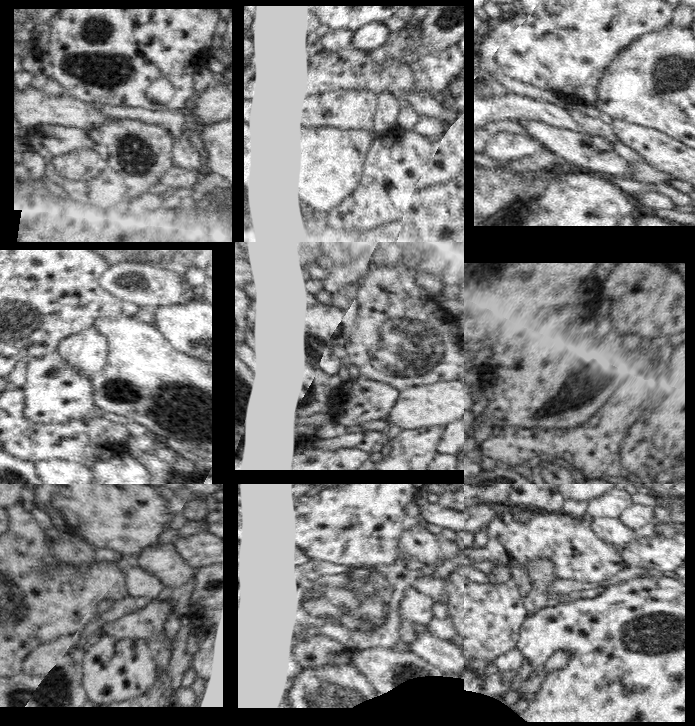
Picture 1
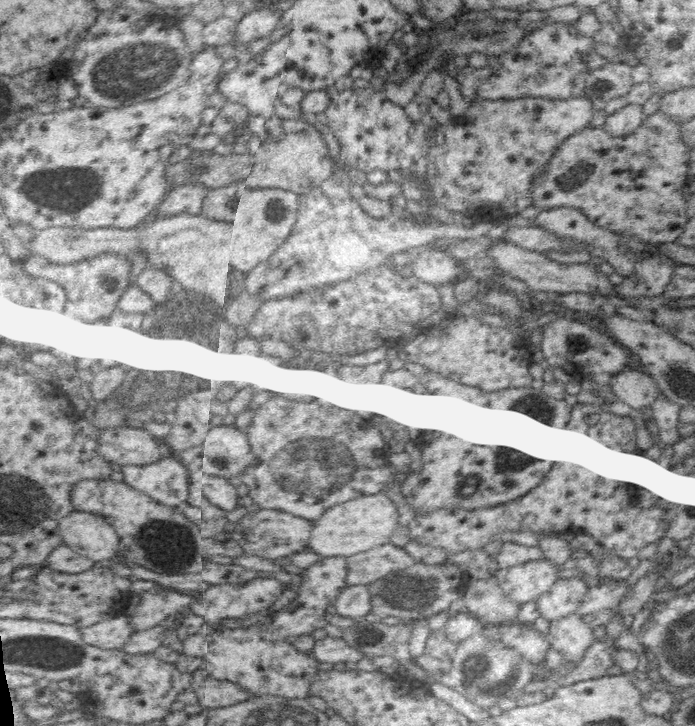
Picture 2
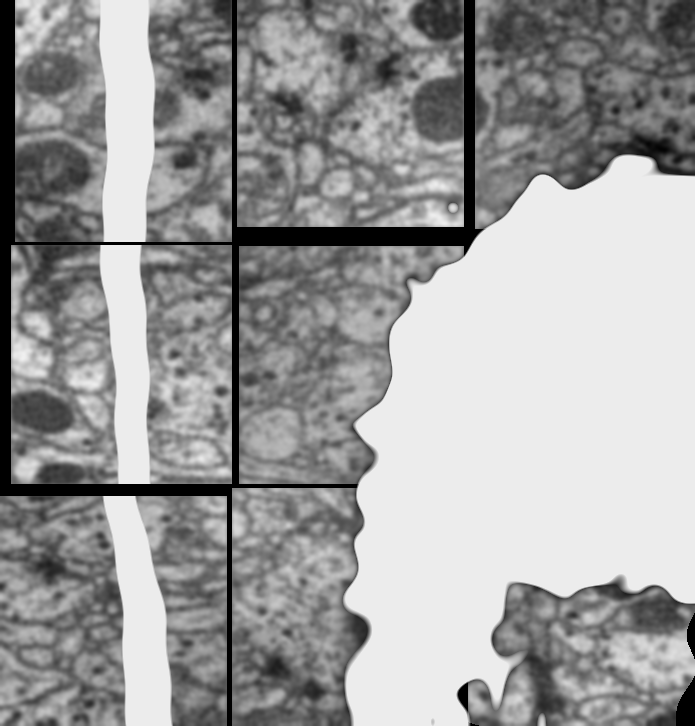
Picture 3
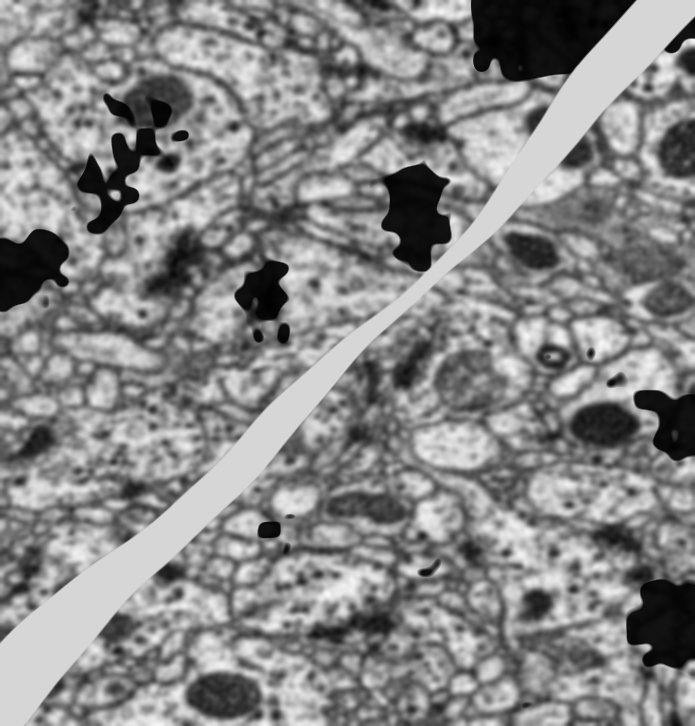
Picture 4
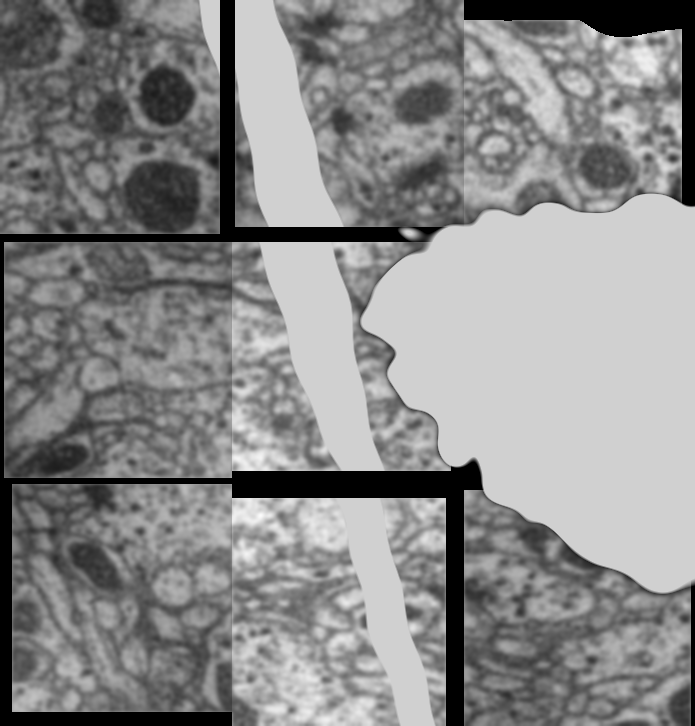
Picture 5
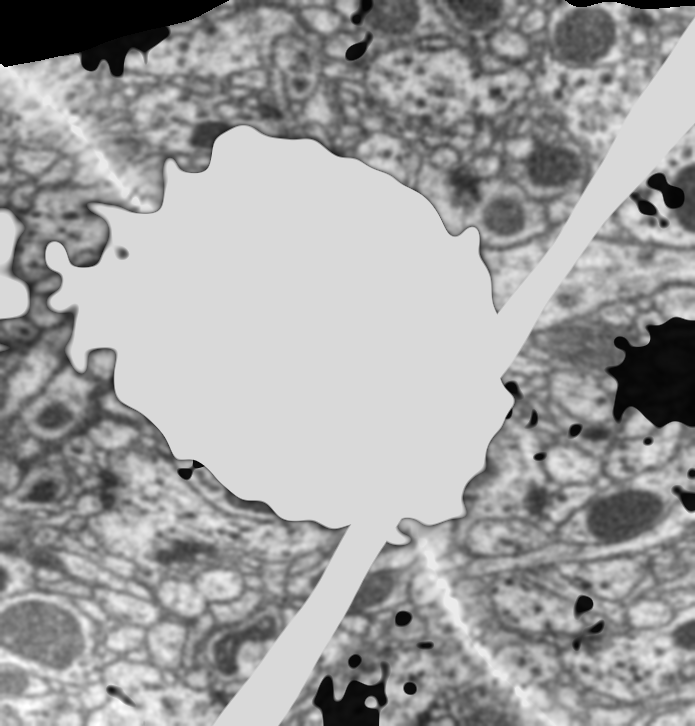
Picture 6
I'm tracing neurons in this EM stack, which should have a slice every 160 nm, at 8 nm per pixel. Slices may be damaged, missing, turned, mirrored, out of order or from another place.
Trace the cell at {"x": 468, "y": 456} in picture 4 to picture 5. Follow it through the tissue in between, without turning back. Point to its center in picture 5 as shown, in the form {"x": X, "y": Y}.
{"x": 336, "y": 526}

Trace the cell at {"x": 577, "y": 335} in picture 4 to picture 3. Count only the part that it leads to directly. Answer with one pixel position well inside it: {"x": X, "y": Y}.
{"x": 25, "y": 358}

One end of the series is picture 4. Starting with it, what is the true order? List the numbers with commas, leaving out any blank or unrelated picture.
4, 1, 2, 6, 3, 5

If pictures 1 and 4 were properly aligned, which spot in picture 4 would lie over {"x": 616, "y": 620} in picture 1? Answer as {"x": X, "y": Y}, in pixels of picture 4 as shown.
{"x": 262, "y": 673}

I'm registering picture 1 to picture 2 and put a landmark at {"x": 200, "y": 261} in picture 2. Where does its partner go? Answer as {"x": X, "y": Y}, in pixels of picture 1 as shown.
{"x": 226, "y": 158}

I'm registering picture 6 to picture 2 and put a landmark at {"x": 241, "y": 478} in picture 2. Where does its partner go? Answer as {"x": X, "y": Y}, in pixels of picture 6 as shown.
{"x": 538, "y": 483}

